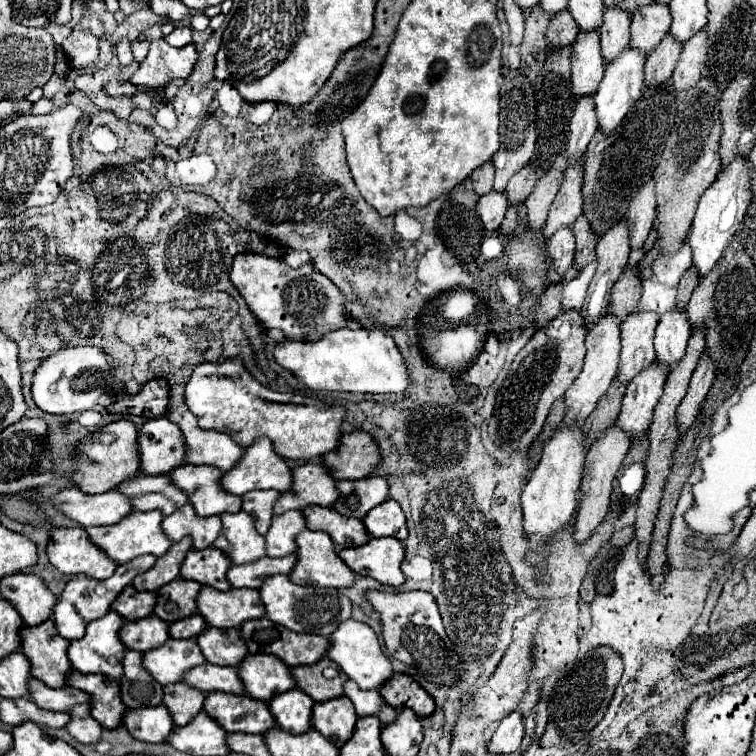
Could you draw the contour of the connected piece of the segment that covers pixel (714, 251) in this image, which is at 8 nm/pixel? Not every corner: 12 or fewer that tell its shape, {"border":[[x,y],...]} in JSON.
{"border":[[750,160],[702,194],[690,236],[706,276],[752,204]]}

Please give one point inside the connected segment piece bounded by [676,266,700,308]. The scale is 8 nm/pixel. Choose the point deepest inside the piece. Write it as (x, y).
(689, 281)

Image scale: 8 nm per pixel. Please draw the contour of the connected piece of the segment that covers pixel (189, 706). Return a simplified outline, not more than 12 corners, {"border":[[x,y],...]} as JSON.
{"border":[[164,686],[164,706],[178,726],[204,710],[204,692]]}

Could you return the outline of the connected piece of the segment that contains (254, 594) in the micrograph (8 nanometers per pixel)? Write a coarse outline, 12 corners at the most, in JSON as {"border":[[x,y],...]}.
{"border":[[204,586],[198,614],[214,628],[266,616],[258,590]]}

